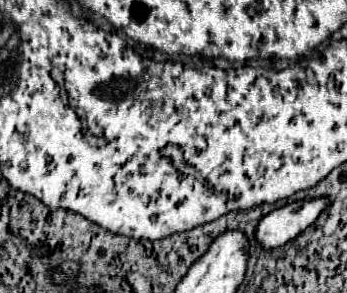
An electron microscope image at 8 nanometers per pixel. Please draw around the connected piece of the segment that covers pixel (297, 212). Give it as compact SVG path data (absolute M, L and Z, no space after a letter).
M315 197L283 205L265 215L257 227L257 239L263 247L281 247L305 231L331 205L329 197Z

